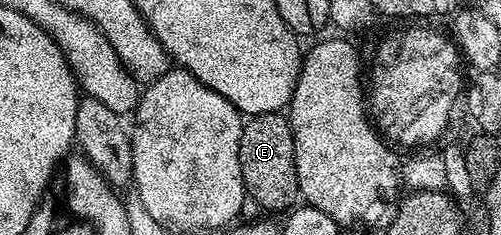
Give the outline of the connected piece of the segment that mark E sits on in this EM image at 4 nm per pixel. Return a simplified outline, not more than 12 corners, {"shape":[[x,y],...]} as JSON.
{"shape":[[256,113],[239,158],[246,196],[287,211],[300,191],[291,122]]}

